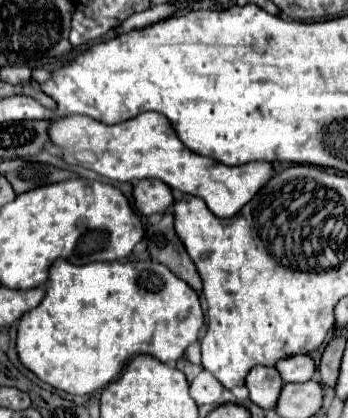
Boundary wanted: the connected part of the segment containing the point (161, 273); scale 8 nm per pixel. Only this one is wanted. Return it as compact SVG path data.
M57 260L49 268L43 302L19 322L17 354L41 382L83 396L105 388L135 354L149 354L161 362L179 360L185 348L197 342L203 324L199 296L159 262L75 266Z

